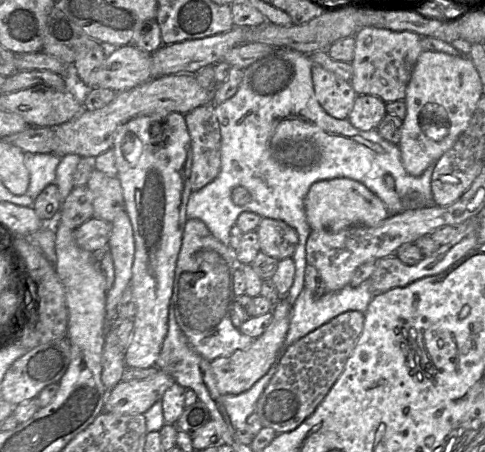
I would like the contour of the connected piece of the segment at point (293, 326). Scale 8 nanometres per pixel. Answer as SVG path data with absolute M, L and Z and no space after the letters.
M370 278L357 287L347 285L339 291L327 292L319 298L314 297L311 291L304 287L301 293L292 302L289 328L283 344L284 351L300 338L344 312L350 310L362 313L366 312L373 296L374 293L371 290Z

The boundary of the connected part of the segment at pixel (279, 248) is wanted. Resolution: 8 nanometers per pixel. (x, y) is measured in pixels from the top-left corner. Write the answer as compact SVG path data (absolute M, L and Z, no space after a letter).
M262 217L256 231L260 251L279 261L293 256L299 241L293 227L282 220Z

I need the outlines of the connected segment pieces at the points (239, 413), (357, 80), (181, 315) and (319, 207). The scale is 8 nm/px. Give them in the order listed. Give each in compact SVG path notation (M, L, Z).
M274 363L249 390L238 395L222 396L222 403L235 430L246 430L247 418L255 411L256 403L276 372L277 364Z
M379 27L360 28L355 36L353 75L350 83L357 95L375 95L384 102L404 100L413 67L423 51L421 36L412 31Z
M195 218L187 219L176 264L171 303L174 305L176 321L188 343L209 361L230 356L237 350L249 347L255 340L241 333L230 319L230 310L236 297L233 287L234 272L242 265L237 260L236 250L215 238L203 221Z
M334 178L313 183L305 197L304 208L312 230L337 232L353 225L375 227L389 217L384 203L377 195L362 183L349 178Z

